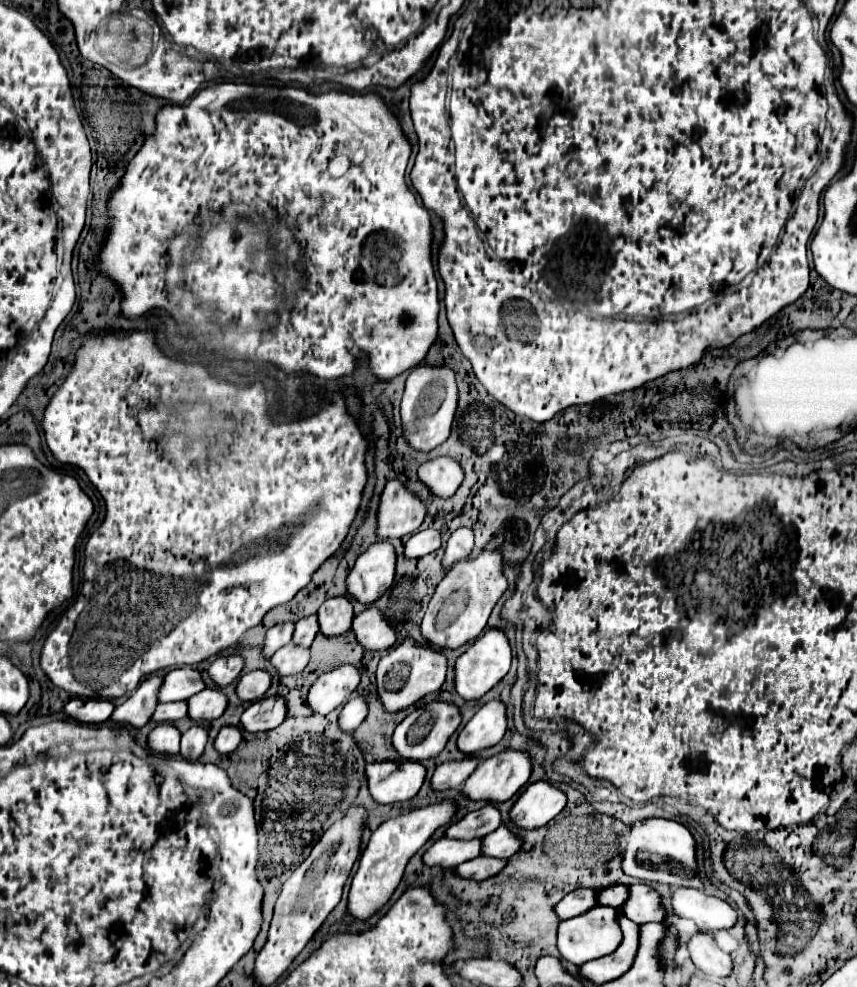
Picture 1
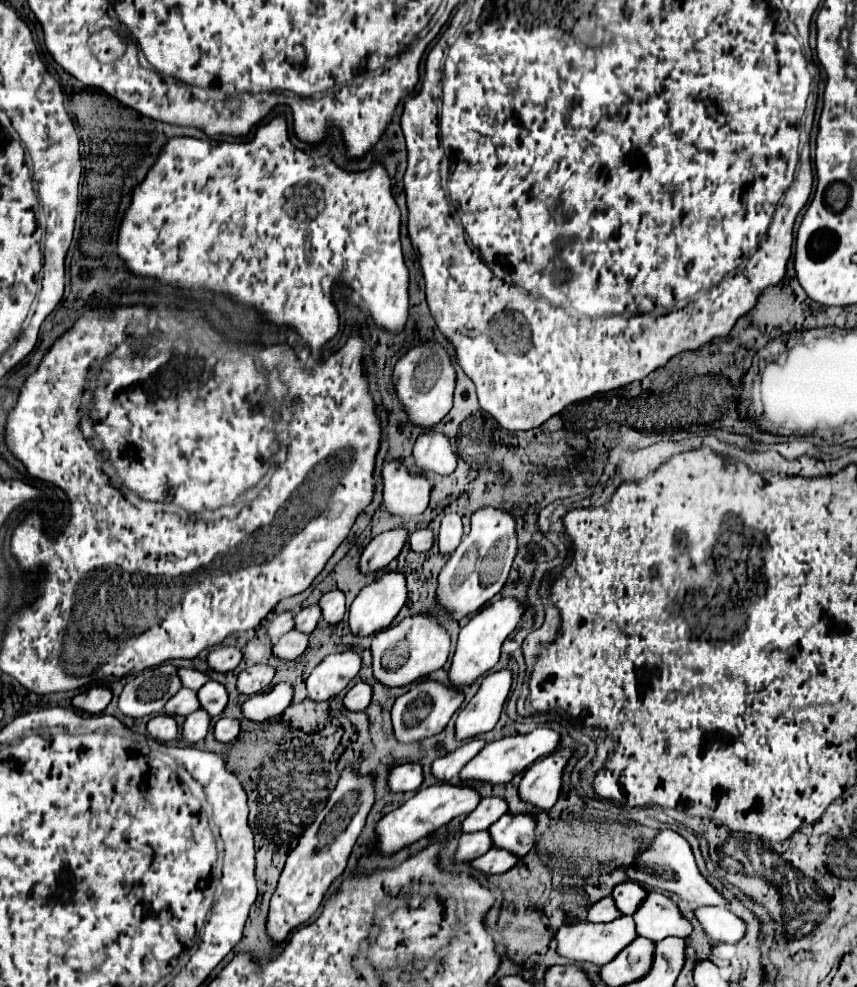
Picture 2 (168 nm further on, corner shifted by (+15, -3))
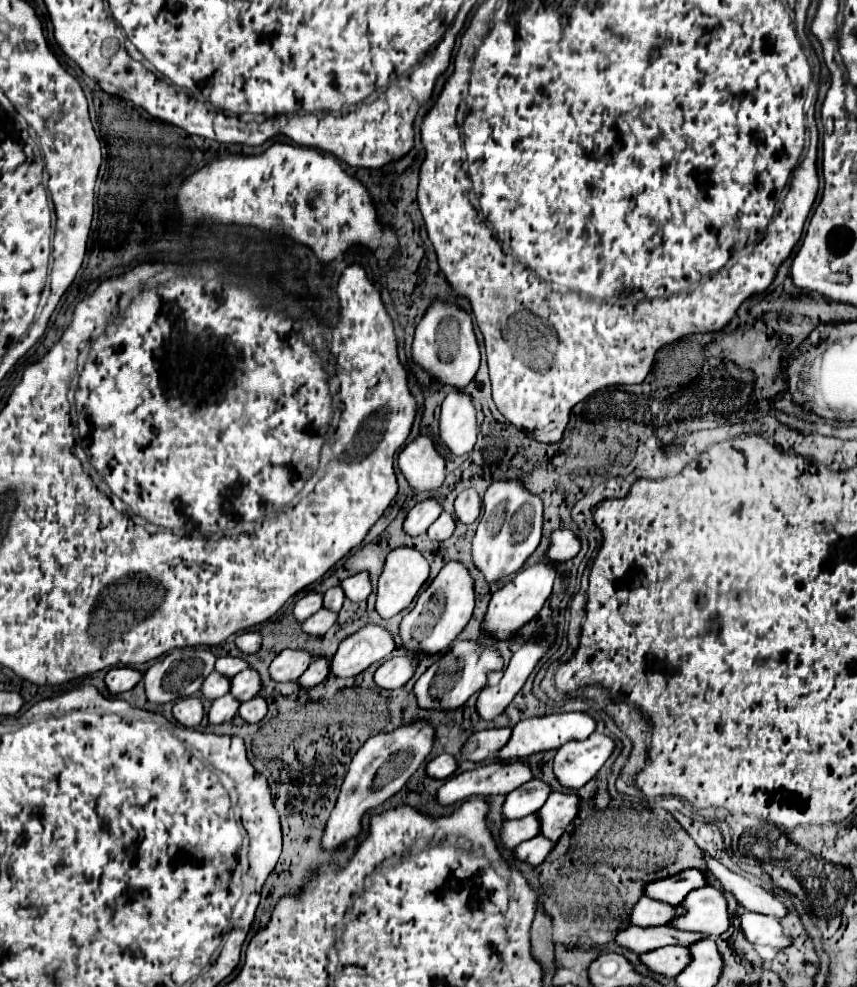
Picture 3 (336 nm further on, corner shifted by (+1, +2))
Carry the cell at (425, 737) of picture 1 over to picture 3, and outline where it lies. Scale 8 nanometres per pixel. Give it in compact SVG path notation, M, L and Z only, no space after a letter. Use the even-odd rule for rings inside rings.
M456 641L416 681L414 695L418 699L418 707L430 709L430 711L454 711L454 709L462 707L474 693L478 693L480 689L486 687L488 673L500 671L502 663L504 663L502 653L494 647L484 647L484 645L470 643L470 641Z

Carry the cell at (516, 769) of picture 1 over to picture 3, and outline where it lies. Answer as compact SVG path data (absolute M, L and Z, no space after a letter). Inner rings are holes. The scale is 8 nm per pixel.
M556 713L556 715L546 715L546 717L536 717L536 719L526 719L520 721L518 725L514 725L512 729L512 737L508 739L508 743L494 753L496 761L508 761L508 759L524 759L542 751L550 751L550 749L558 749L568 741L584 741L590 733L594 733L594 719L586 713Z

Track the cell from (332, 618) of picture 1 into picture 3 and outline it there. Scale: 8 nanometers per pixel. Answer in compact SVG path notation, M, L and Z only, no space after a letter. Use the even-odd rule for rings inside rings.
M358 573L358 575L352 575L348 579L342 581L342 589L344 589L344 595L354 601L354 603L360 603L360 601L366 601L366 597L370 595L372 587L370 587L370 581L368 581L368 573Z

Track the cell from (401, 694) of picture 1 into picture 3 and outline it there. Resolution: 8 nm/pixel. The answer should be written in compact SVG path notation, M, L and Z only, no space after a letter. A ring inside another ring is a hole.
M450 561L442 567L438 577L426 587L424 593L418 595L416 605L410 613L404 615L400 623L400 639L404 641L418 641L416 651L422 657L436 657L444 649L448 649L456 637L464 631L468 621L472 619L474 611L474 589L472 589L474 579L470 573L456 561Z

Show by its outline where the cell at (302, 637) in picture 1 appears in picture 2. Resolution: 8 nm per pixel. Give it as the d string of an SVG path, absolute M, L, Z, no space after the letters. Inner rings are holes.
M318 604L302 608L296 614L296 630L304 632L304 634L310 634L316 628L316 624L318 624L320 618L322 618L322 614L320 614L320 606Z

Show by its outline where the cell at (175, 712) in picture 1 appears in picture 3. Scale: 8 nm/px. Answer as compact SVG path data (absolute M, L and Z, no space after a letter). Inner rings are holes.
M214 671L214 673L210 673L210 675L204 679L200 693L202 693L204 699L214 701L214 699L226 695L226 693L228 693L228 687L230 687L230 679L220 677L220 673Z

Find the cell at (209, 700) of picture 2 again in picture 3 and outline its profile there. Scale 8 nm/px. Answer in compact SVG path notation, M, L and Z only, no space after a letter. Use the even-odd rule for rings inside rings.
M244 669L238 675L234 675L234 679L230 679L230 695L240 703L250 701L258 693L258 689L260 689L260 677L256 671Z

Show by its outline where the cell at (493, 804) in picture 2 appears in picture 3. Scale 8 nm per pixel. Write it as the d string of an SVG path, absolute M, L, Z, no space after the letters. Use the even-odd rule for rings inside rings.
M532 779L520 785L518 789L506 795L506 801L502 805L504 819L522 819L526 815L532 815L544 805L548 793L550 793L550 787L540 779Z

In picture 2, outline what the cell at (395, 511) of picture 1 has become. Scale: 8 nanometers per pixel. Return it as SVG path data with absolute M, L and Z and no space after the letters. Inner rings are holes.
M388 460L382 470L384 506L392 514L418 516L428 508L430 482L426 474L410 474L400 460Z

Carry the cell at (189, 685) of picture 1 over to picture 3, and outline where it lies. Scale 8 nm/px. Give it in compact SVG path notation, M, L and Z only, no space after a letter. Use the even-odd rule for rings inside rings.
M220 657L214 665L214 671L222 673L224 677L232 679L236 673L240 673L242 669L246 669L248 663L244 659L236 659L236 657Z

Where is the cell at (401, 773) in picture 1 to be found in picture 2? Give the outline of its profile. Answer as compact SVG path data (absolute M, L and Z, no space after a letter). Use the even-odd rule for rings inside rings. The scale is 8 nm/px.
M410 762L410 764L396 766L392 770L388 778L388 786L394 792L408 792L408 790L418 790L422 780L424 780L422 766L418 762Z

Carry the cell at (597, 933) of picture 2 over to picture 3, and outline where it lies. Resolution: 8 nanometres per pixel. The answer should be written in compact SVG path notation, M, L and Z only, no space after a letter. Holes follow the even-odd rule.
M628 925L624 929L618 929L614 935L614 943L630 949L632 953L648 953L652 949L664 947L664 945L690 945L690 941L698 941L704 935L696 933L682 933L678 929L670 929L668 925L656 925L656 927L638 927Z

